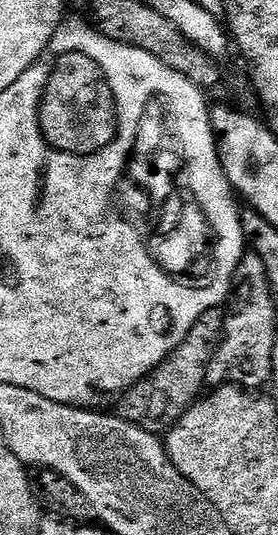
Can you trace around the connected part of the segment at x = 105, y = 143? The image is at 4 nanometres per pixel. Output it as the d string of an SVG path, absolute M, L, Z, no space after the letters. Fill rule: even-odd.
M64 54L57 58L42 96L40 123L46 142L62 153L86 157L109 147L118 136L120 105L103 69L86 55Z

